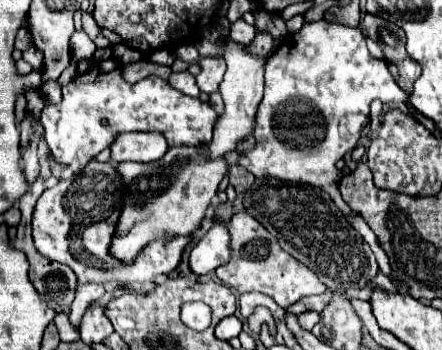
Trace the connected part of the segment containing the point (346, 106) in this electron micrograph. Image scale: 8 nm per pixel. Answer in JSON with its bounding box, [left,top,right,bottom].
[225,20,407,278]

